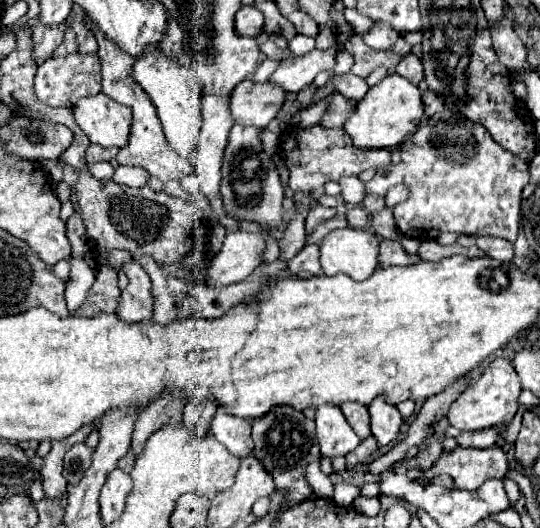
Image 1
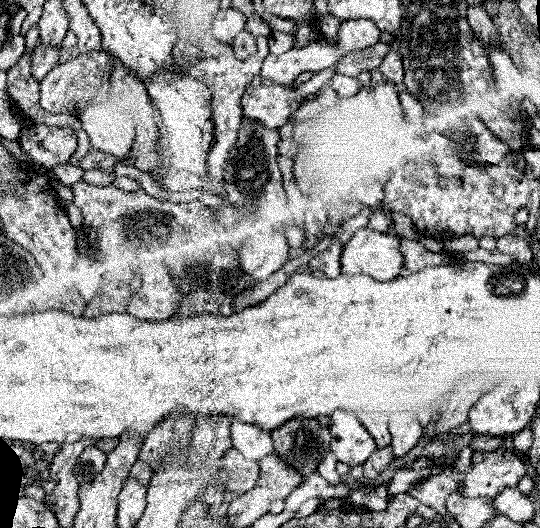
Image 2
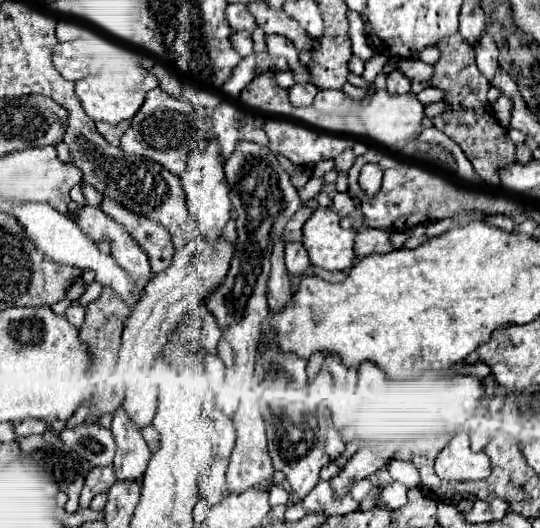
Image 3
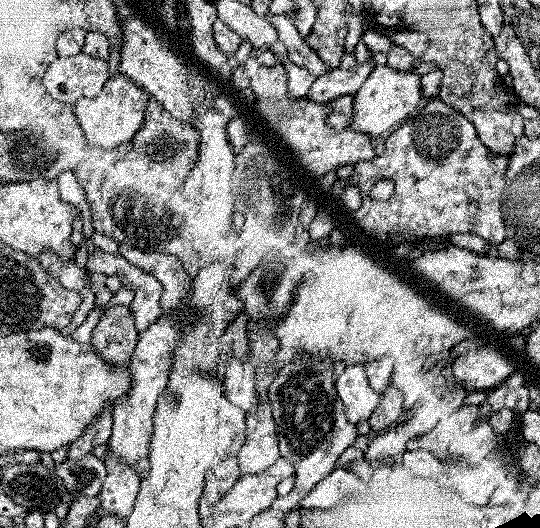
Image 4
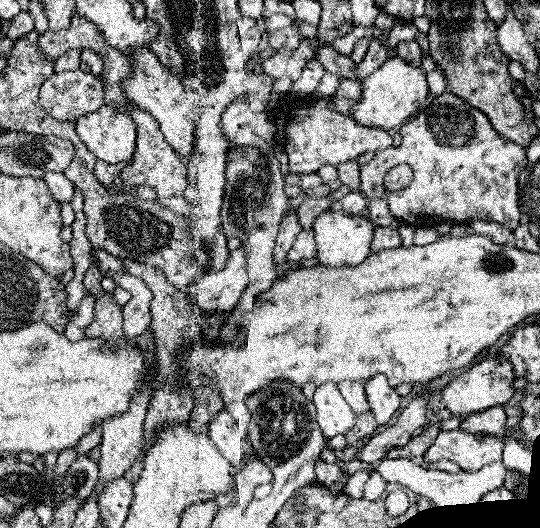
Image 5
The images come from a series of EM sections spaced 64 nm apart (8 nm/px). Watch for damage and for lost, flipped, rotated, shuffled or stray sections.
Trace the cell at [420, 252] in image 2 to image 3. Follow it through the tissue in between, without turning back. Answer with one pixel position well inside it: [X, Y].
[368, 241]

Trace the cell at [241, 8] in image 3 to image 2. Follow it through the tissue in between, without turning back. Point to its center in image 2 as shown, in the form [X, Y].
[228, 23]

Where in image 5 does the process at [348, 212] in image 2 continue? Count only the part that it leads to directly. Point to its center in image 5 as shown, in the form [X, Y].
[312, 207]

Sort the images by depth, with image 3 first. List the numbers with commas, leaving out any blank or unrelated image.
3, 4, 5, 1, 2

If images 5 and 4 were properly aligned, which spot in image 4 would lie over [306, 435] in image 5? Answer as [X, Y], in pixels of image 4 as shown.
[330, 427]

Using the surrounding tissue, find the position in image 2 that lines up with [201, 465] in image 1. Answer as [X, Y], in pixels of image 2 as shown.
[219, 467]

